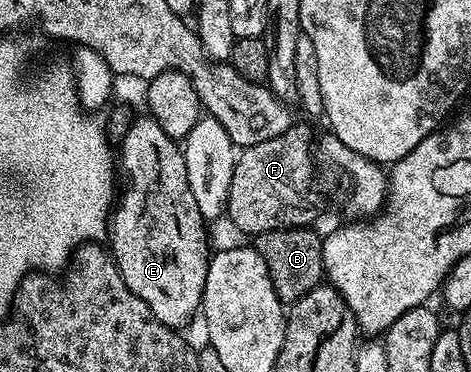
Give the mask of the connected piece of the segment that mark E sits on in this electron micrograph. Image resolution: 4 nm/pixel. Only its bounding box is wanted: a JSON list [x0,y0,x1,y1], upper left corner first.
[110,114,210,330]

